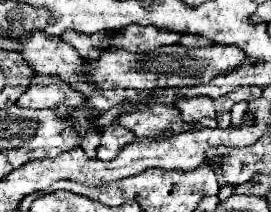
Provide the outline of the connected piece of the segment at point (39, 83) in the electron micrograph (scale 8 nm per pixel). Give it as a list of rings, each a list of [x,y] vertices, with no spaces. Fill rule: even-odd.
[[[40,76],[32,78],[32,84],[18,98],[16,106],[20,108],[58,108],[60,104],[68,104],[68,108],[80,108],[86,104],[86,96],[74,90],[64,80],[56,80],[56,76]]]

